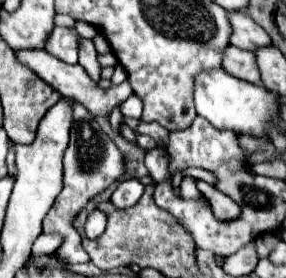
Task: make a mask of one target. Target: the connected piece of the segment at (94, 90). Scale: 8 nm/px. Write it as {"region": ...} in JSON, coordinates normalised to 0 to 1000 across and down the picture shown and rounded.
{"region":[[[70,176],[70,183],[56,183],[56,205],[63,205],[63,219],[77,219],[77,234],[98,234],[140,284],[154,284],[168,306],[182,306],[224,349],[259,349],[273,371],[287,371],[329,421],[378,414],[392,399],[392,385],[420,378],[427,363],[441,363],[469,335],[455,320],[448,291],[434,291],[420,306],[392,306],[385,320],[350,320],[336,299],[322,299],[322,284],[294,255],[294,241],[280,241],[280,234],[231,234],[224,219],[203,219],[196,205],[161,191],[154,176]]]}

